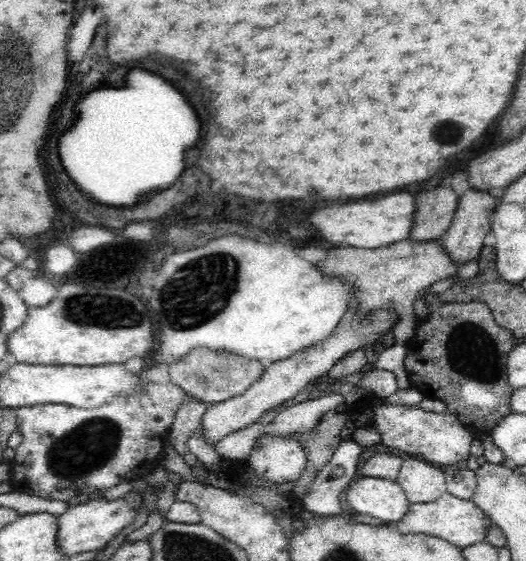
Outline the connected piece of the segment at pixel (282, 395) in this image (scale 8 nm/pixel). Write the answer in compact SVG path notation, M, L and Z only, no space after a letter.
M348 308L329 338L323 342L317 342L311 348L305 348L301 352L293 354L291 358L266 364L263 374L255 382L252 382L245 392L207 406L200 422L203 441L211 448L215 448L227 436L251 426L261 414L265 414L267 410L297 396L304 386L325 376L335 362L350 350L359 347L366 348L374 338L377 338L378 334L385 332L397 319L398 316L393 310L371 310L365 314L358 314L358 312L355 314L352 308Z

